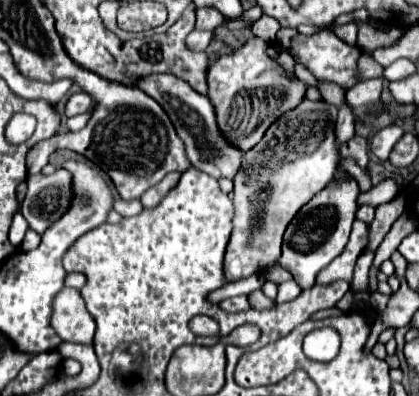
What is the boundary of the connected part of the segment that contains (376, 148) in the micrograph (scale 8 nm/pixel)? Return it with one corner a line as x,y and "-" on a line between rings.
388,125
384,129
378,129
374,133
374,137
370,139
370,151
380,159
380,161
386,161
390,151
394,149
394,145
398,143
398,139
402,137
402,129
398,125

